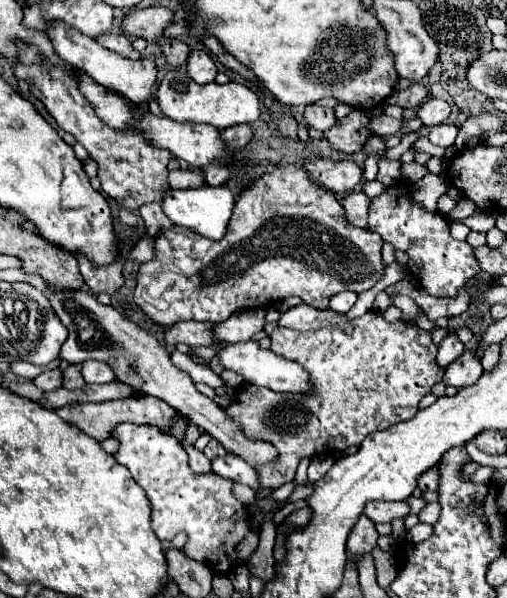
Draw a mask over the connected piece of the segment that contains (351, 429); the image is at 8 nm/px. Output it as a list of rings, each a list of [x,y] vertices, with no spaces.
[[[366,312],[360,318],[352,320],[354,332],[352,336],[342,334],[342,328],[322,328],[322,330],[308,330],[308,332],[296,332],[288,328],[276,328],[270,334],[272,346],[270,350],[278,356],[290,358],[310,374],[312,392],[300,394],[300,398],[292,398],[294,394],[274,392],[270,388],[254,386],[254,384],[240,384],[236,390],[234,400],[226,408],[226,414],[238,422],[244,436],[250,436],[250,440],[264,440],[274,444],[278,448],[278,456],[266,464],[254,466],[258,474],[260,492],[264,490],[276,490],[286,482],[294,480],[296,468],[302,458],[314,458],[314,456],[328,456],[334,452],[342,452],[344,448],[362,444],[364,436],[370,432],[384,430],[392,424],[398,424],[400,420],[410,420],[418,412],[418,402],[424,394],[430,392],[430,388],[442,380],[444,368],[438,368],[436,354],[438,346],[432,342],[430,332],[418,328],[412,322],[386,322],[380,312]]]

